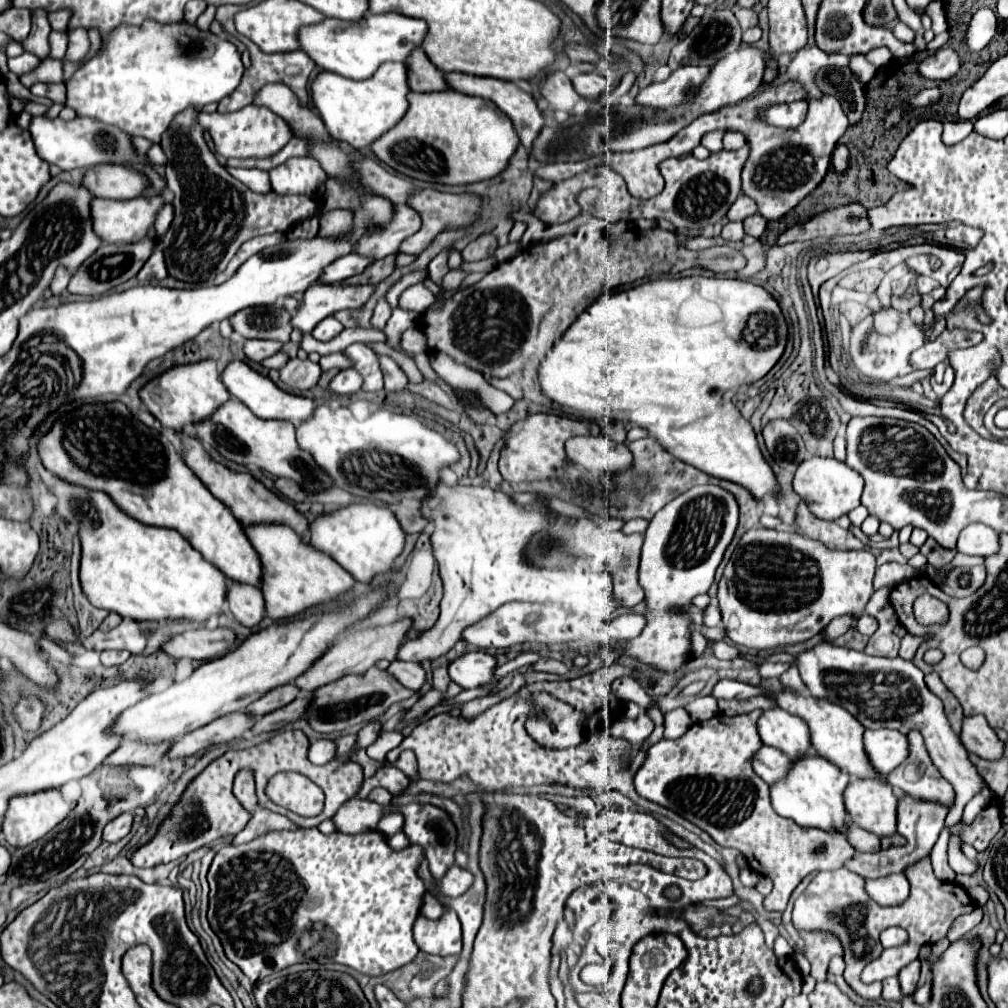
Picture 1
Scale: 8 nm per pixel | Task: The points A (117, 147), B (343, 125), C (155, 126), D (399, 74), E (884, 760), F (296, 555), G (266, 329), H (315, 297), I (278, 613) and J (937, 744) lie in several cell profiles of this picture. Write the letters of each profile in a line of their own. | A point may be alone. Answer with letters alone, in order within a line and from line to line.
A
B D
C
E
F I
G
H
J

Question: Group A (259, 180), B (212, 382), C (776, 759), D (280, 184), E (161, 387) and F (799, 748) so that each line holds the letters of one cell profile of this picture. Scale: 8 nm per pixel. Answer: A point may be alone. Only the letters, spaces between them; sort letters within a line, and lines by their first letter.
A
B E
C
D
F

